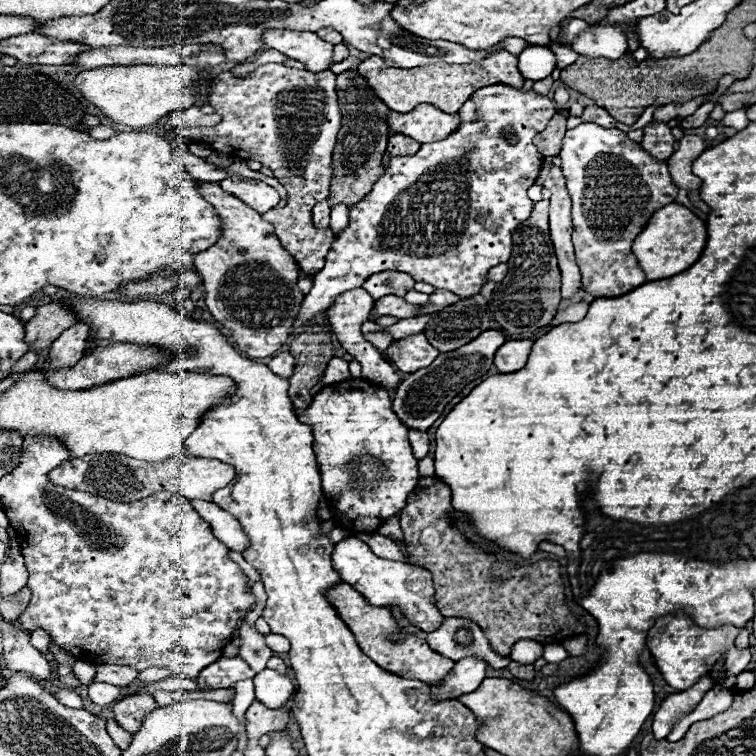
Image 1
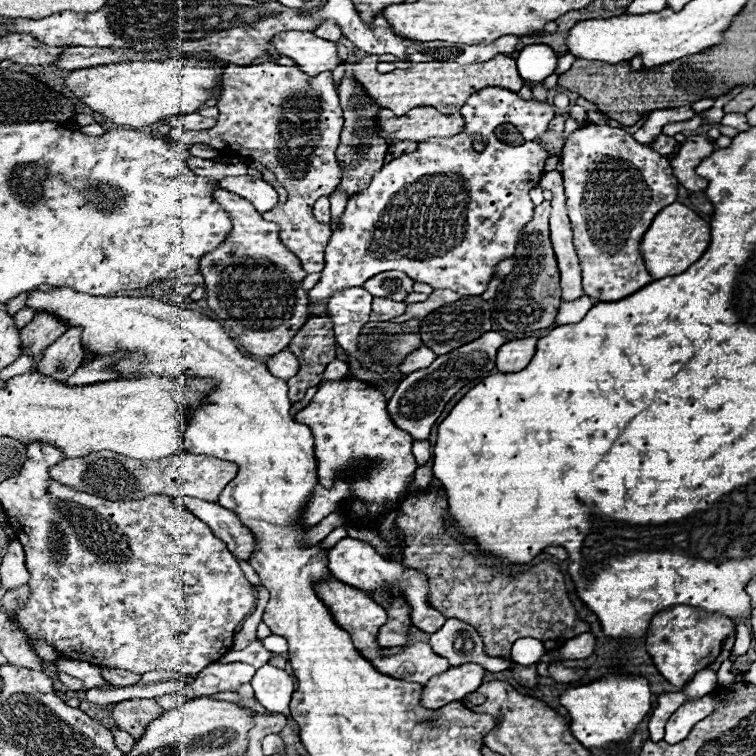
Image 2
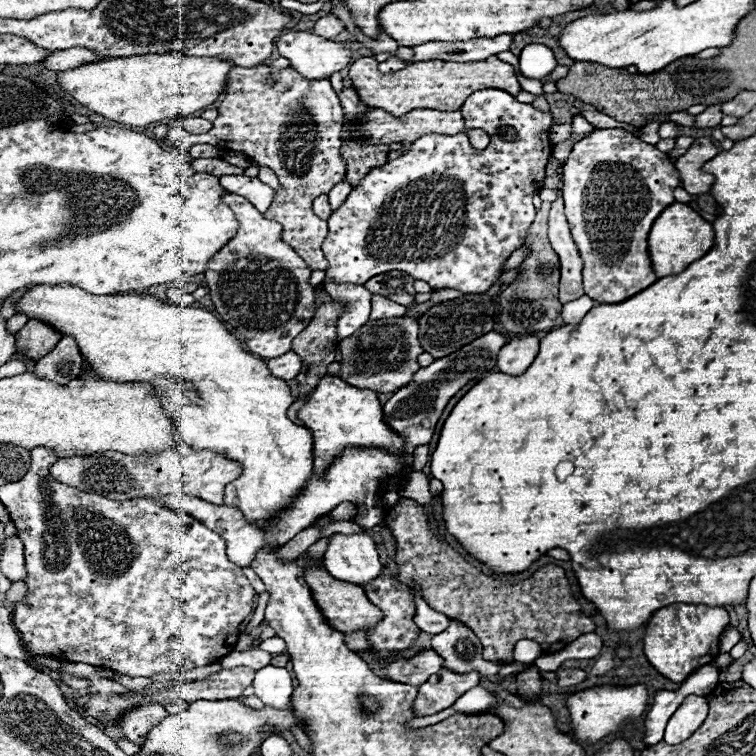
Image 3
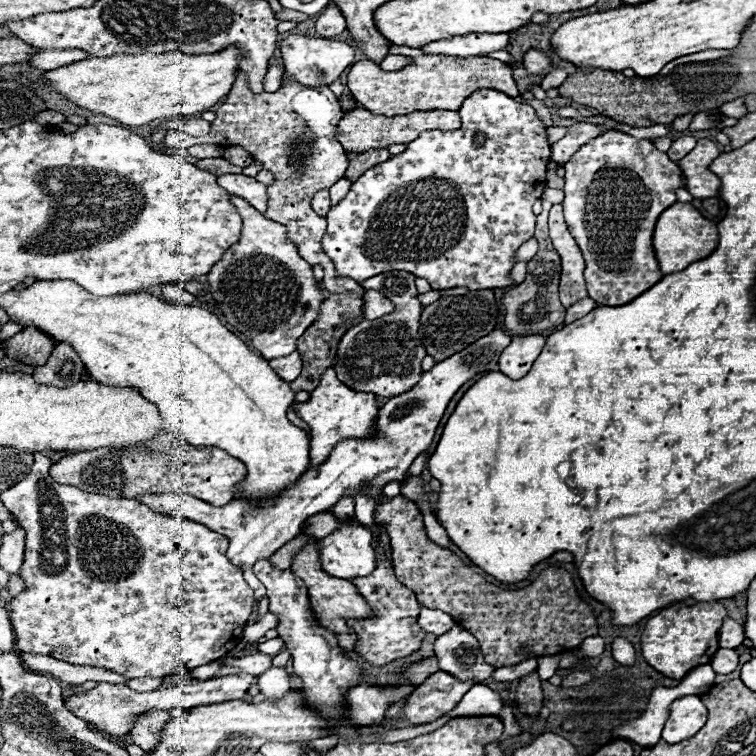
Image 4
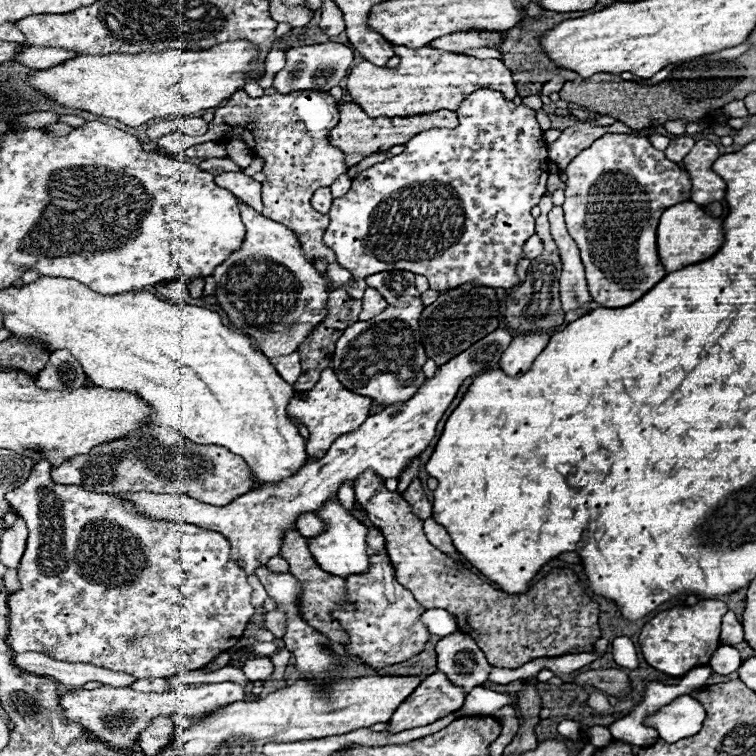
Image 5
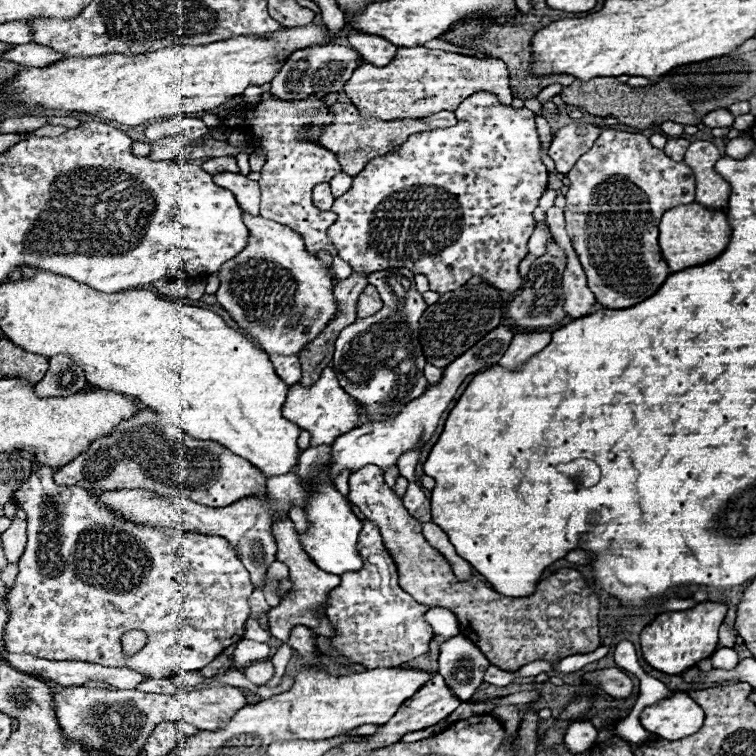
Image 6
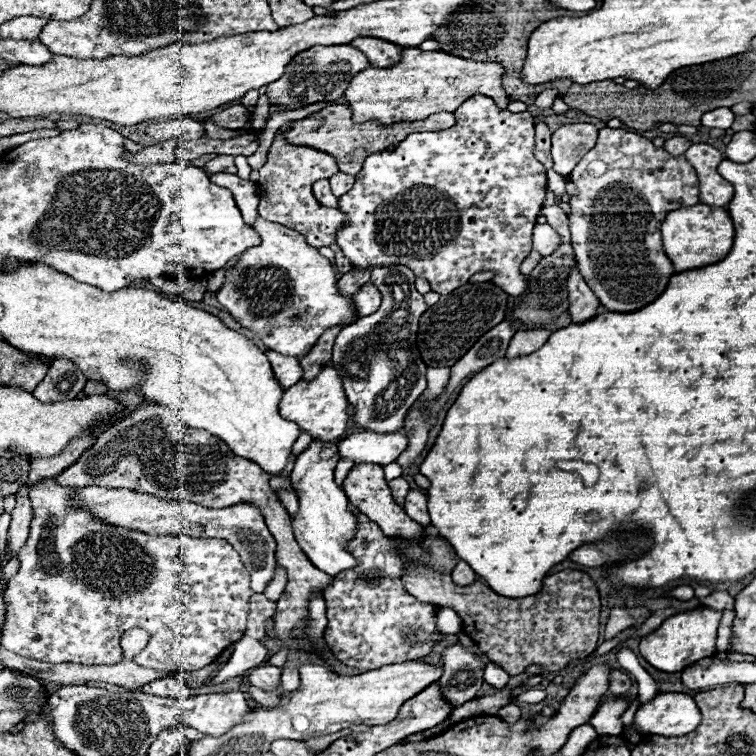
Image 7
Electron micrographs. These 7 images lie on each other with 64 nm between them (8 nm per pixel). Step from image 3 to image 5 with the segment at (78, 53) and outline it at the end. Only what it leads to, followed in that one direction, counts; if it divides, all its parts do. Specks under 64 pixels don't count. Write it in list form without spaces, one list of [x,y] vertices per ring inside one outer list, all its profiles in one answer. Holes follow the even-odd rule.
[[[24,46],[22,52],[18,54],[16,62],[24,64],[32,70],[46,70],[46,68],[58,66],[70,58],[76,58],[76,56],[78,54],[66,52],[62,48],[30,48],[30,46]]]

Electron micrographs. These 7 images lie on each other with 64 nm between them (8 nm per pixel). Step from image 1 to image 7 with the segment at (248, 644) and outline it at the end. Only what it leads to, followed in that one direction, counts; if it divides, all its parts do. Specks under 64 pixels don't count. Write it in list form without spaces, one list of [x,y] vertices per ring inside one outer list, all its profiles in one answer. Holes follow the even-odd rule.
[[[264,664],[260,668],[254,668],[250,672],[250,684],[268,692],[268,690],[276,690],[280,686],[280,674],[282,670],[276,668],[276,666],[270,666],[270,664]]]

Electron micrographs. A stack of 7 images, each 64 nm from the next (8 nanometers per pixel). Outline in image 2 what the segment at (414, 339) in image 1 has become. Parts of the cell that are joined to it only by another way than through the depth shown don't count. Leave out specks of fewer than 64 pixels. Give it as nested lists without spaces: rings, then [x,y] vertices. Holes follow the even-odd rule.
[[[420,346],[418,350],[414,350],[414,352],[402,362],[402,372],[410,374],[410,372],[414,372],[414,370],[418,370],[418,368],[424,368],[424,366],[432,364],[434,358],[436,358],[436,356],[434,356],[434,352],[432,352],[430,348]]]

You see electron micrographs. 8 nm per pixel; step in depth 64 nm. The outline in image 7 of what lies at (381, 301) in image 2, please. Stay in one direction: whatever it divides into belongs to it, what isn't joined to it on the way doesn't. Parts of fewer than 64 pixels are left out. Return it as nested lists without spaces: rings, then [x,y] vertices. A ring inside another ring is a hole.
[[[366,284],[362,286],[354,296],[352,296],[354,304],[356,304],[356,310],[358,310],[358,316],[368,316],[372,312],[376,312],[380,308],[380,292],[378,288],[374,288],[374,284]]]

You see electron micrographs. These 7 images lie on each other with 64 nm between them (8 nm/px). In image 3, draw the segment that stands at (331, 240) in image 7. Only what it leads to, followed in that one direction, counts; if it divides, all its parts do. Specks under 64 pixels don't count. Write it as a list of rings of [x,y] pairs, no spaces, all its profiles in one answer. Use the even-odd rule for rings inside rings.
[[[234,66],[228,74],[226,98],[218,108],[212,130],[192,136],[182,128],[171,128],[166,139],[178,150],[190,150],[194,144],[212,144],[224,150],[244,152],[256,164],[274,170],[282,188],[276,190],[274,202],[264,216],[284,226],[284,242],[290,244],[312,270],[326,270],[328,262],[320,246],[328,228],[326,220],[312,212],[312,202],[316,196],[330,192],[334,184],[344,180],[346,162],[340,160],[340,130],[346,118],[330,80],[304,80],[296,70],[284,68],[276,72],[276,84],[268,86],[266,76],[270,72],[270,66]],[[324,282],[326,292],[336,302],[348,302],[346,312],[338,320],[338,338],[348,338],[354,330],[358,330],[362,324],[368,322],[370,314],[370,296],[372,292],[366,292],[360,284],[334,284]]]

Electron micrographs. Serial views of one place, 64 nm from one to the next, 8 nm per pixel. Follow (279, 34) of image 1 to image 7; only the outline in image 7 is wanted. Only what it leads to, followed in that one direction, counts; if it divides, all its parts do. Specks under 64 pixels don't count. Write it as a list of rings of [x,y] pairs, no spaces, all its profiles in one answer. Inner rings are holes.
[[[350,44],[314,46],[292,58],[282,78],[268,84],[266,96],[270,104],[278,104],[278,108],[288,108],[288,110],[302,110],[308,104],[318,104],[318,102],[336,102],[340,96],[344,96],[350,80],[368,66],[370,66],[368,58]]]

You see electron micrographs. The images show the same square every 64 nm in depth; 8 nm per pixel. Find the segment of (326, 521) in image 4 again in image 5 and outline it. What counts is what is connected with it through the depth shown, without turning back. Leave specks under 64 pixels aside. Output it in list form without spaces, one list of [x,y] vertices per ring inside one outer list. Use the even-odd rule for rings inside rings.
[[[308,512],[308,514],[302,514],[302,516],[296,520],[296,530],[298,530],[302,536],[310,538],[310,536],[316,536],[316,534],[320,534],[320,532],[324,530],[324,522],[322,522],[316,514]]]

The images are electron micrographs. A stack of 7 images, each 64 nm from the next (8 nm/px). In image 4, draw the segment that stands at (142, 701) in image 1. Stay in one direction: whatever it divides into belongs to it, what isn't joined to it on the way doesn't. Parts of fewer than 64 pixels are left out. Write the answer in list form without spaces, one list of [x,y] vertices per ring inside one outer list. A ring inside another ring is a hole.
[[[156,710],[156,712],[146,712],[138,718],[138,724],[130,732],[130,740],[140,746],[144,752],[152,752],[152,748],[160,740],[160,732],[166,726],[166,720],[170,720],[168,712]]]

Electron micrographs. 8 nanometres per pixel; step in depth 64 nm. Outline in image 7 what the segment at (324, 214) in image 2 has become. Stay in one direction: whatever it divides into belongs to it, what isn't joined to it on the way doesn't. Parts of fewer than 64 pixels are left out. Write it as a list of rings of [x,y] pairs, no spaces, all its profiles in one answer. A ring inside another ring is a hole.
[[[316,180],[314,182],[314,196],[322,206],[330,206],[330,208],[336,208],[336,204],[340,200],[338,196],[332,194],[328,180]]]

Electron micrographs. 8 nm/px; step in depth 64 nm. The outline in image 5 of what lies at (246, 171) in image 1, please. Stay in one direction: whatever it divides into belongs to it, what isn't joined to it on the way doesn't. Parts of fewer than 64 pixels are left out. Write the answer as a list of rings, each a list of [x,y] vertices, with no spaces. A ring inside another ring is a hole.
[[[208,158],[208,160],[204,160],[204,162],[200,164],[200,168],[206,170],[206,172],[212,172],[214,176],[218,176],[218,174],[222,174],[222,172],[240,172],[240,170],[242,170],[242,168],[236,166],[230,158]]]

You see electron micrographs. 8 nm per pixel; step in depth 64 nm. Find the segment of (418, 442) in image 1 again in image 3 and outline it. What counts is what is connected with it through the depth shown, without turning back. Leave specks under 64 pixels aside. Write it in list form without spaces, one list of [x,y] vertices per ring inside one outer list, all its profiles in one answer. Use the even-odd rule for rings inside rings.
[[[418,446],[416,452],[414,452],[414,462],[412,462],[412,470],[420,472],[426,466],[426,463],[429,462],[429,446]]]

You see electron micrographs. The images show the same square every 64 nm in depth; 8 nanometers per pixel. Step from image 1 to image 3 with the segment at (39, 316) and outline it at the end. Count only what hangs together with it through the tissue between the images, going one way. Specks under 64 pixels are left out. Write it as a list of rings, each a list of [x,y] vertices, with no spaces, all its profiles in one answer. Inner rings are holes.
[[[28,320],[28,324],[16,334],[16,356],[38,362],[50,352],[50,348],[54,348],[54,344],[58,344],[60,338],[62,336],[52,326],[40,320]]]

